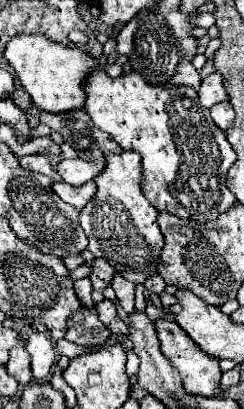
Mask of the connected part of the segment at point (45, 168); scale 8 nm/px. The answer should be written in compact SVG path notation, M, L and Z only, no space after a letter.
M30 155L30 157L22 157L20 165L29 171L36 171L50 177L53 181L62 181L62 178L50 165L48 157L42 155Z

